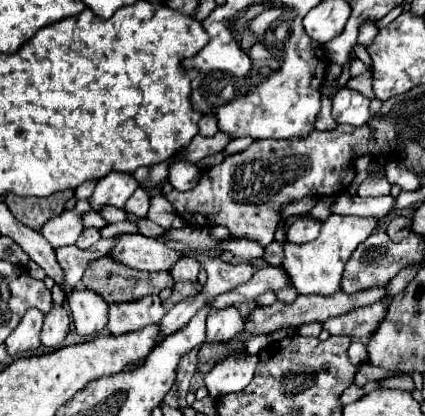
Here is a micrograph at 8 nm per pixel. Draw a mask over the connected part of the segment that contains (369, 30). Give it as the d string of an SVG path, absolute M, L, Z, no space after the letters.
M365 21L363 25L361 25L361 29L359 29L359 43L361 45L369 45L371 41L373 41L373 37L377 35L377 21Z

